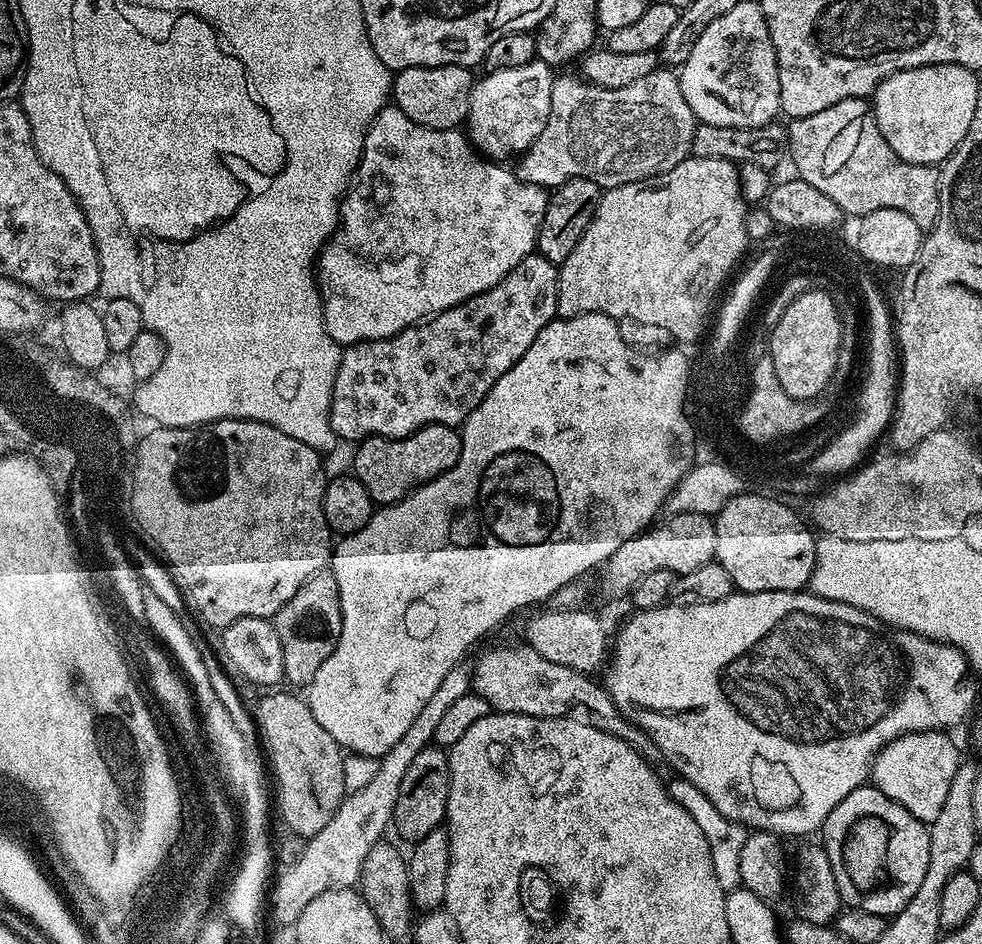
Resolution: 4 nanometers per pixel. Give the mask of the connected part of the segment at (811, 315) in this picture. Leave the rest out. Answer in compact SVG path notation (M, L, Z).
M805 296L797 300L781 320L773 341L778 382L795 400L815 400L832 380L839 348L836 347L836 317L827 296Z

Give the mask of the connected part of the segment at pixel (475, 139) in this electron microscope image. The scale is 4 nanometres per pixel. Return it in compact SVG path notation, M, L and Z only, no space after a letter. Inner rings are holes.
M535 59L526 66L510 66L510 70L484 72L481 77L481 80L479 77L472 86L468 103L466 135L485 157L491 158L493 161L507 161L507 156L519 157L536 141L538 134L542 134L542 130L546 130L546 122L550 118L550 98L554 79L553 65Z

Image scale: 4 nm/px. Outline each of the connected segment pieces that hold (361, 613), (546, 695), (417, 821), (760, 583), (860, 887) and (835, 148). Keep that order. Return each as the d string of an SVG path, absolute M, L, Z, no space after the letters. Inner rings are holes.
M587 312L581 316L557 318L547 324L534 338L530 350L486 394L486 398L471 412L460 432L460 453L458 462L429 484L424 484L415 492L408 493L403 500L377 507L370 522L362 530L343 537L335 545L330 571L334 582L338 582L338 598L342 606L342 634L334 654L322 662L314 682L306 686L306 699L318 726L338 742L341 749L357 756L383 758L398 740L410 730L414 718L422 711L422 706L438 690L442 678L454 670L456 664L465 659L464 655L483 638L492 632L503 620L511 618L515 612L528 608L531 604L551 601L562 586L579 581L579 576L587 574L591 568L599 569L604 561L630 538L640 535L653 523L652 520L667 505L668 495L680 482L683 468L693 467L694 445L688 433L686 415L686 393L690 383L688 360L680 350L664 352L657 360L639 356L636 348L622 342L622 334L617 321L601 312Z
M521 646L521 648L492 648L481 658L472 672L471 691L477 696L486 698L489 709L510 714L522 714L523 716L537 716L546 720L570 719L582 722L586 726L594 726L594 730L602 730L606 734L614 734L622 738L631 748L636 749L645 760L652 762L657 759L655 742L640 728L636 728L622 713L616 709L612 699L608 697L607 688L601 686L591 675L575 672L566 666L558 666L558 662L546 662L542 654L538 654L533 648Z
M429 746L418 750L414 762L398 786L398 798L394 802L392 824L409 842L426 838L445 823L448 815L448 795L450 794L450 762L448 752L439 746Z
M747 492L730 498L730 502L726 502L726 506L722 506L722 510L714 517L716 525L715 563L721 564L726 574L730 574L733 589L742 592L799 592L807 589L814 574L814 562L816 561L817 537L812 536L813 529L807 523L804 525L796 517L795 510L787 508L782 501L771 500L772 496L768 494L755 496L754 493Z
M865 786L846 794L826 818L822 829L822 846L830 858L834 870L834 882L838 882L840 899L848 908L866 910L885 918L893 918L918 891L926 868L930 863L930 832L925 821L914 818L906 806L886 798L875 786Z
M846 98L842 102L834 102L834 106L826 106L826 110L818 110L818 114L810 114L806 118L798 118L792 120L786 128L788 134L787 151L792 152L792 164L796 167L795 175L799 179L810 182L810 186L814 186L814 190L822 190L822 194L826 194L826 198L830 198L830 202L834 202L840 207L841 213L845 217L853 216L859 218L870 214L874 210L902 210L902 214L910 214L910 218L914 218L914 222L918 222L918 226L922 230L931 229L936 223L938 214L940 213L940 174L935 167L926 164L911 164L902 158L898 158L898 154L894 154L894 150L890 150L890 142L886 142L886 138L882 138L882 130L878 130L878 122L872 116L872 106L867 99L864 98Z

